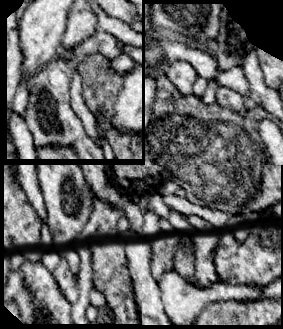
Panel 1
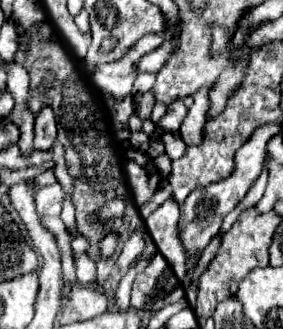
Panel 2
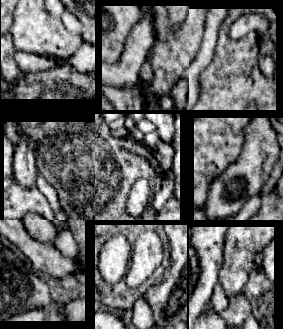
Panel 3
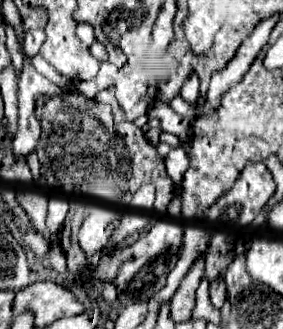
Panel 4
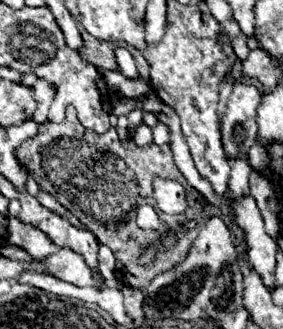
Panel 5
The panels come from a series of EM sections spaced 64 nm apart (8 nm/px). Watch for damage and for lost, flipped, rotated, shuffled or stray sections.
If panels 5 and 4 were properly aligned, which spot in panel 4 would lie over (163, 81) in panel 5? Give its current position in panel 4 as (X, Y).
(207, 117)

